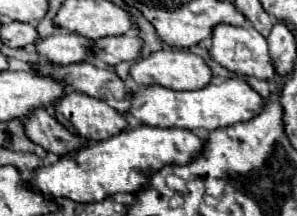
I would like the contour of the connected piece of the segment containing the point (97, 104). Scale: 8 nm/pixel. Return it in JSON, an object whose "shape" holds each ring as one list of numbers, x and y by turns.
{"shape":[[68,90,54,108,60,124,92,142,102,142,128,128,128,120,122,112,98,98,88,98,88,94,80,94,78,90]]}

